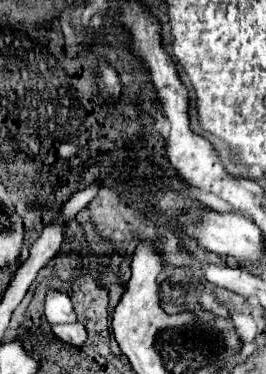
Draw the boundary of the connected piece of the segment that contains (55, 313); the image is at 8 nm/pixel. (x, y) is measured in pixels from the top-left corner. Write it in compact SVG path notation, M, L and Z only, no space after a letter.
M49 290L45 294L45 316L49 324L67 324L77 320L69 296L59 290Z

